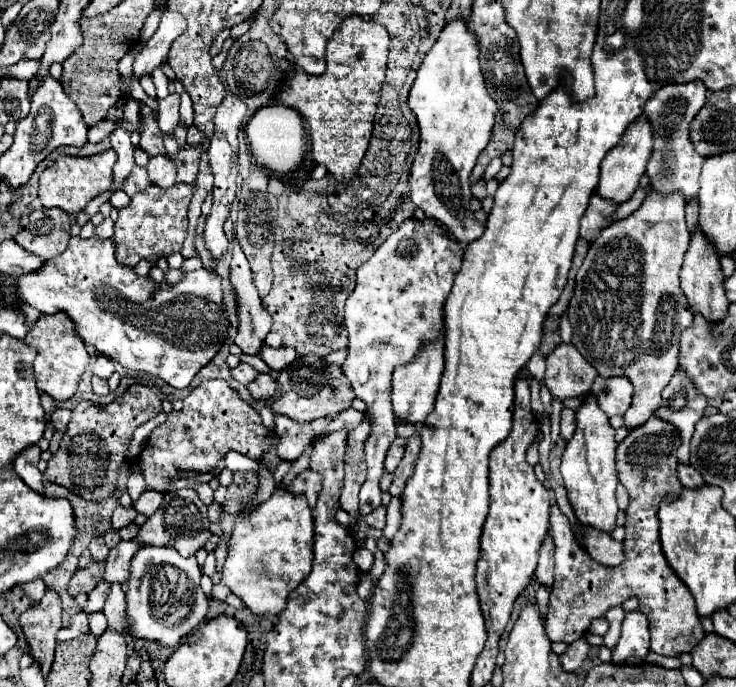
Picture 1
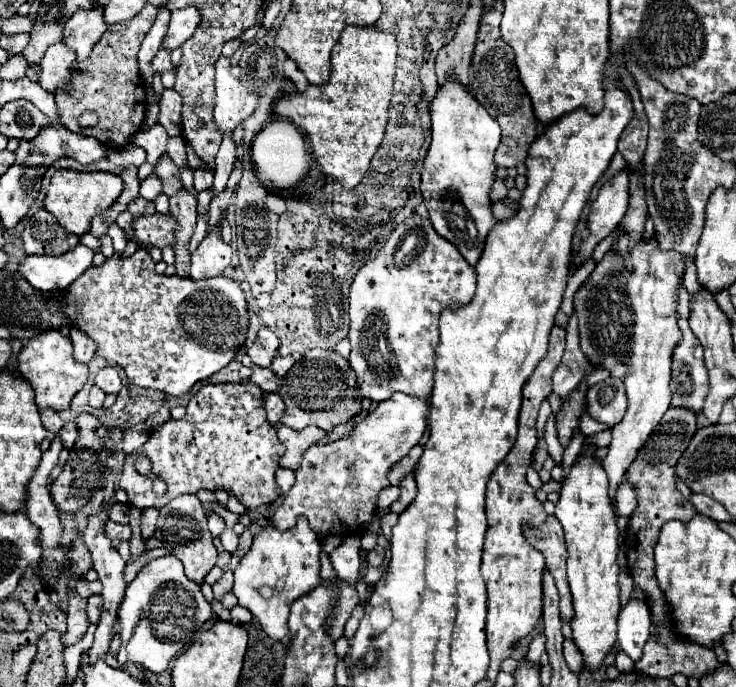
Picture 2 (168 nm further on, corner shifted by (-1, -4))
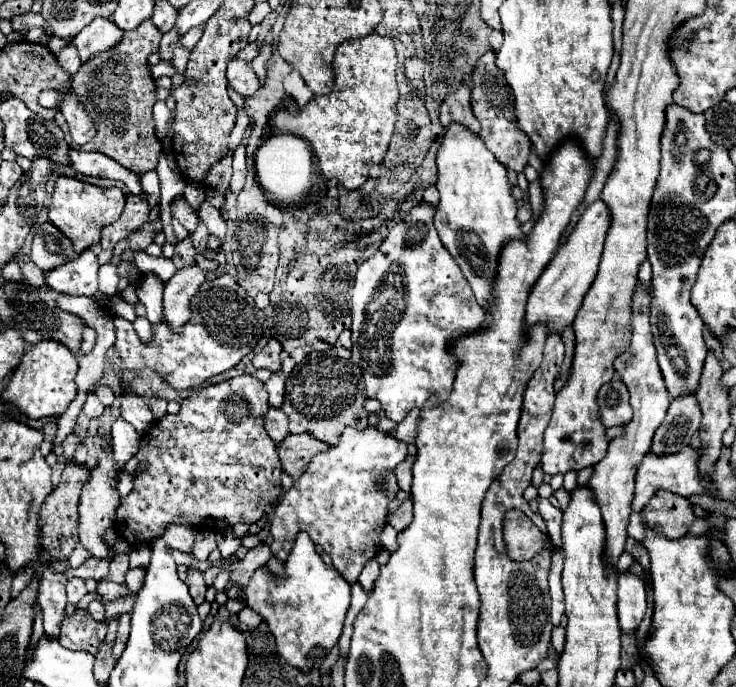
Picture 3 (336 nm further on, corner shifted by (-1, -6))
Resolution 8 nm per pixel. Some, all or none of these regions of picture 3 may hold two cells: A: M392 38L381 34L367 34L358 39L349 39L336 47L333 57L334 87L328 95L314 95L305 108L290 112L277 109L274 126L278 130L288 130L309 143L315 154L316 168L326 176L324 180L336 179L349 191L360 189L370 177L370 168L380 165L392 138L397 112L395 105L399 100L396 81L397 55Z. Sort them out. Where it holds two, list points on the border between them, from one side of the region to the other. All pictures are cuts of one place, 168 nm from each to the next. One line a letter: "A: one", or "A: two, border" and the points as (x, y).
A: one

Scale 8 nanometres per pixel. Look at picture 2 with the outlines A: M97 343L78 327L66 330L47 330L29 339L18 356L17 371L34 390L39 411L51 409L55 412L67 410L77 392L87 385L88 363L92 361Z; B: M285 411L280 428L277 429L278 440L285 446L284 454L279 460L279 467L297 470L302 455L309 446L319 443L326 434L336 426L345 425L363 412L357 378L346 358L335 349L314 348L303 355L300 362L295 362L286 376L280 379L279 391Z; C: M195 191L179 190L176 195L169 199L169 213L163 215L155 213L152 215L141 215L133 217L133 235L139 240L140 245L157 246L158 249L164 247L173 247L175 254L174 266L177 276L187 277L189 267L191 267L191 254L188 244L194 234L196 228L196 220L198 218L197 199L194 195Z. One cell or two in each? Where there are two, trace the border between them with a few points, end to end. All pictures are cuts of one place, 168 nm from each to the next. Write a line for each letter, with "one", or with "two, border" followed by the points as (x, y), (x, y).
A: two, border (67, 331), (72, 344), (72, 356), (78, 362), (87, 364)
B: two, border (282, 425), (287, 425), (293, 429), (301, 429), (311, 424), (316, 425), (326, 433)
C: two, border (169, 212), (175, 219), (176, 224), (174, 229), (174, 247)

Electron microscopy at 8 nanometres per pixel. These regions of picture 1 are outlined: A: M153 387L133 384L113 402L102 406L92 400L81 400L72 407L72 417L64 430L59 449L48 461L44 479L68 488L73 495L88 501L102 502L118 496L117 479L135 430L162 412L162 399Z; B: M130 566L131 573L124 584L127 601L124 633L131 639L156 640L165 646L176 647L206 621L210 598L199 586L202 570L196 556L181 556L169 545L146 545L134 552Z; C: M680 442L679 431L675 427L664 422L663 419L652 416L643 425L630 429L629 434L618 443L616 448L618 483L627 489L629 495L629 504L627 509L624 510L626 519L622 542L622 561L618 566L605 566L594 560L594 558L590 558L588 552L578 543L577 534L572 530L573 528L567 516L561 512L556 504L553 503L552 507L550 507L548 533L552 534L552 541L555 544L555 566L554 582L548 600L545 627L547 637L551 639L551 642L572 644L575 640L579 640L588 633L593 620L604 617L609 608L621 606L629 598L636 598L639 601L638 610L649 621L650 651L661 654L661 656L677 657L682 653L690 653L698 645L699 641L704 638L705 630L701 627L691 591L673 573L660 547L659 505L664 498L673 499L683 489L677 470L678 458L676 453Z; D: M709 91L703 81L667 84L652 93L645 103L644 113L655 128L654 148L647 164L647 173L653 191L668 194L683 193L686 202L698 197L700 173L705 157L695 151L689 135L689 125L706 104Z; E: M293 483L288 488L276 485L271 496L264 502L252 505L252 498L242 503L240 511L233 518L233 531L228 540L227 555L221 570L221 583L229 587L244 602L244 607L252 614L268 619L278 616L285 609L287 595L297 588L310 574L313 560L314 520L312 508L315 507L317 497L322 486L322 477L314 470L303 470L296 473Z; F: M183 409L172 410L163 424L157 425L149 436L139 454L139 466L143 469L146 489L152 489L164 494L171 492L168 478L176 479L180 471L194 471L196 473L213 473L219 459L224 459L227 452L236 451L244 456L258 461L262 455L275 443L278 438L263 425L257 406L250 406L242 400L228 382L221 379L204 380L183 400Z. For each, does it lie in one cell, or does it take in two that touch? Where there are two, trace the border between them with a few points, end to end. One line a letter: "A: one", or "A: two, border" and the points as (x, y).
A: one
B: one
C: one
D: one
E: two, border (287, 488), (290, 488), (295, 493), (302, 494), (311, 509)
F: one

